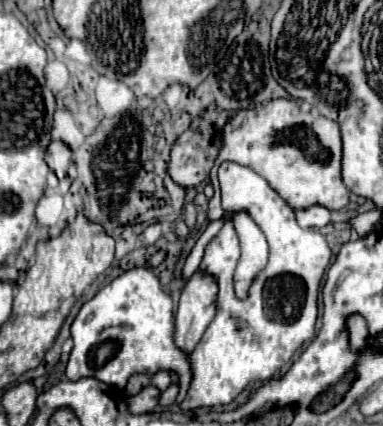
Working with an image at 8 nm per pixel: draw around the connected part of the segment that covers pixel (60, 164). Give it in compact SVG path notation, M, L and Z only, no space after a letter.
M52 141L46 149L46 163L56 173L58 179L66 177L66 171L72 163L72 151L62 141Z

